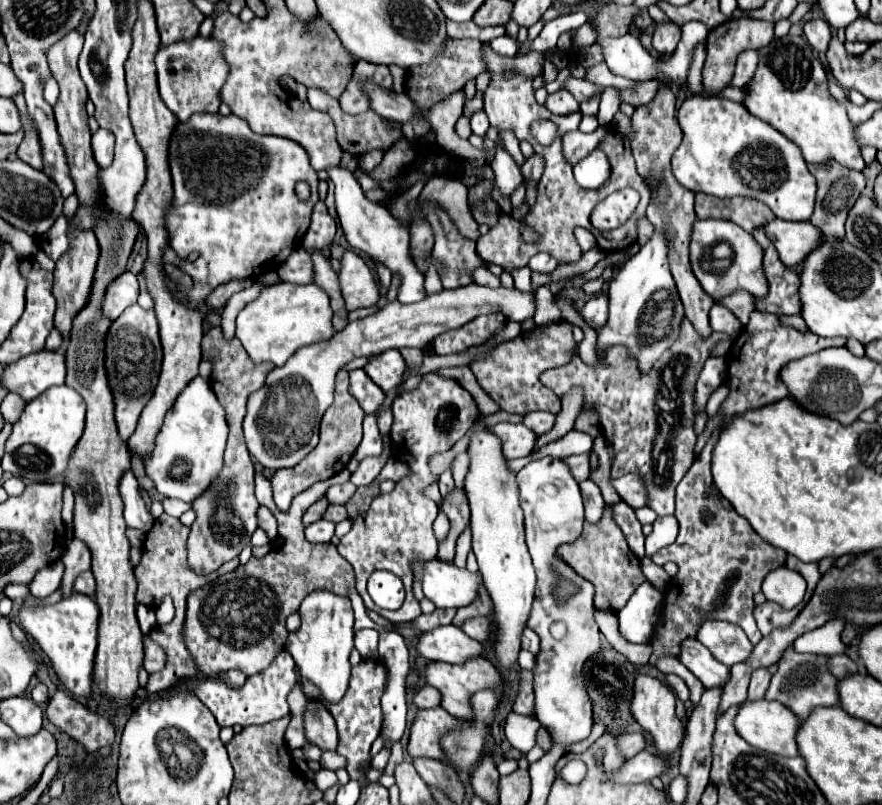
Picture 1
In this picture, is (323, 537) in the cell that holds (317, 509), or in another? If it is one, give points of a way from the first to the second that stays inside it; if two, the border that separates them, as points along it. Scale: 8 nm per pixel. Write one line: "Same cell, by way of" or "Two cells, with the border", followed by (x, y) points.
Two cells, with the border (304, 526), (309, 526), (311, 523), (317, 522), (318, 520), (324, 518)

